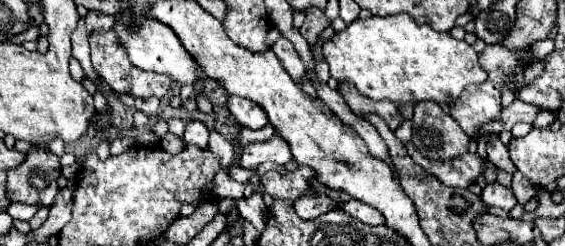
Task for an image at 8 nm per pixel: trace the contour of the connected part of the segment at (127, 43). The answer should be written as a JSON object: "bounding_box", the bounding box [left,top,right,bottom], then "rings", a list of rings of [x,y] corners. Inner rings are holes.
{"bounding_box":[115,19,203,85],"rings":[[[141,19],[141,27],[133,33],[125,31],[125,27],[121,25],[115,25],[115,31],[119,35],[121,45],[127,49],[131,63],[137,65],[139,69],[165,73],[171,77],[171,81],[181,83],[181,85],[195,85],[199,79],[203,79],[197,59],[189,51],[185,51],[179,37],[173,33],[173,29],[169,29],[169,25],[163,25],[155,19]]]}

